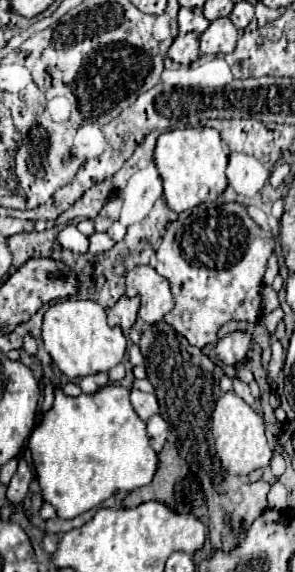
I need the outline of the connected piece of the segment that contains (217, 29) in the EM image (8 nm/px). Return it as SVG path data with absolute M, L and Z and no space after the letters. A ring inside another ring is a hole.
M218 18L210 24L210 28L200 38L202 54L228 54L236 48L238 30L230 22L230 18Z

